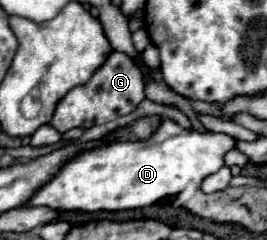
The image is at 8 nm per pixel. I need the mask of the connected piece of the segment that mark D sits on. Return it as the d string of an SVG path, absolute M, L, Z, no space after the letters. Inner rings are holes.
M161 117L157 129L147 139L127 141L127 139L111 139L105 141L93 149L79 151L71 159L67 159L59 171L37 189L37 193L25 203L25 207L49 207L53 211L127 211L127 209L143 209L149 207L169 195L179 195L185 187L195 185L201 187L203 179L217 173L225 161L225 153L235 149L237 139L227 133L215 133L215 131L193 131L183 129L179 123L175 123L169 117Z

